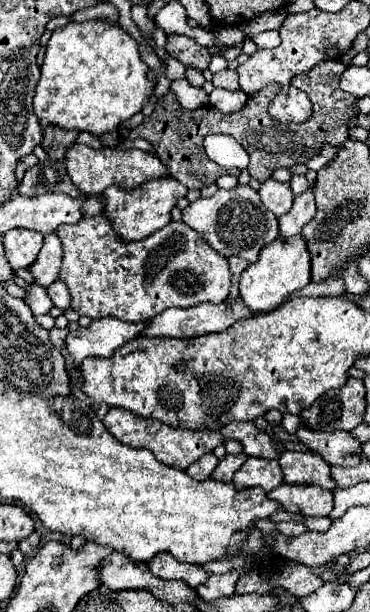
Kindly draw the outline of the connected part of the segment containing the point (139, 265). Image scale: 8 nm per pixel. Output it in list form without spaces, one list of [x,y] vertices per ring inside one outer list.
[[[102,211],[74,225],[60,225],[56,233],[64,247],[60,279],[68,285],[72,309],[78,315],[146,323],[164,309],[222,303],[230,293],[232,275],[228,259],[216,253],[184,221],[170,221],[150,237],[126,243]]]

